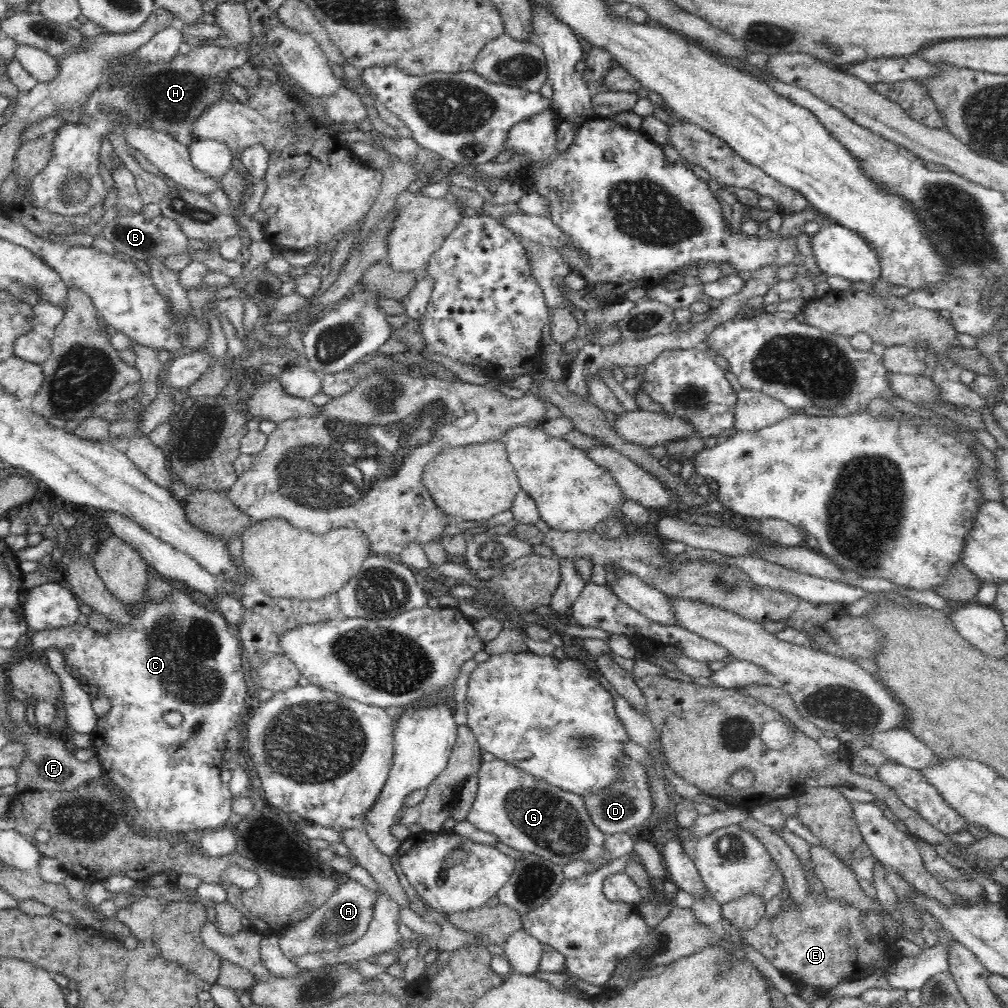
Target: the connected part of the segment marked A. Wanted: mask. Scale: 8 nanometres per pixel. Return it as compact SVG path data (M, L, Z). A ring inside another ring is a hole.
M349 879L348 882L338 885L332 896L310 916L290 923L279 934L280 948L288 959L295 962L307 954L336 951L354 944L369 929L374 914L374 904L376 904L376 892L356 880Z

